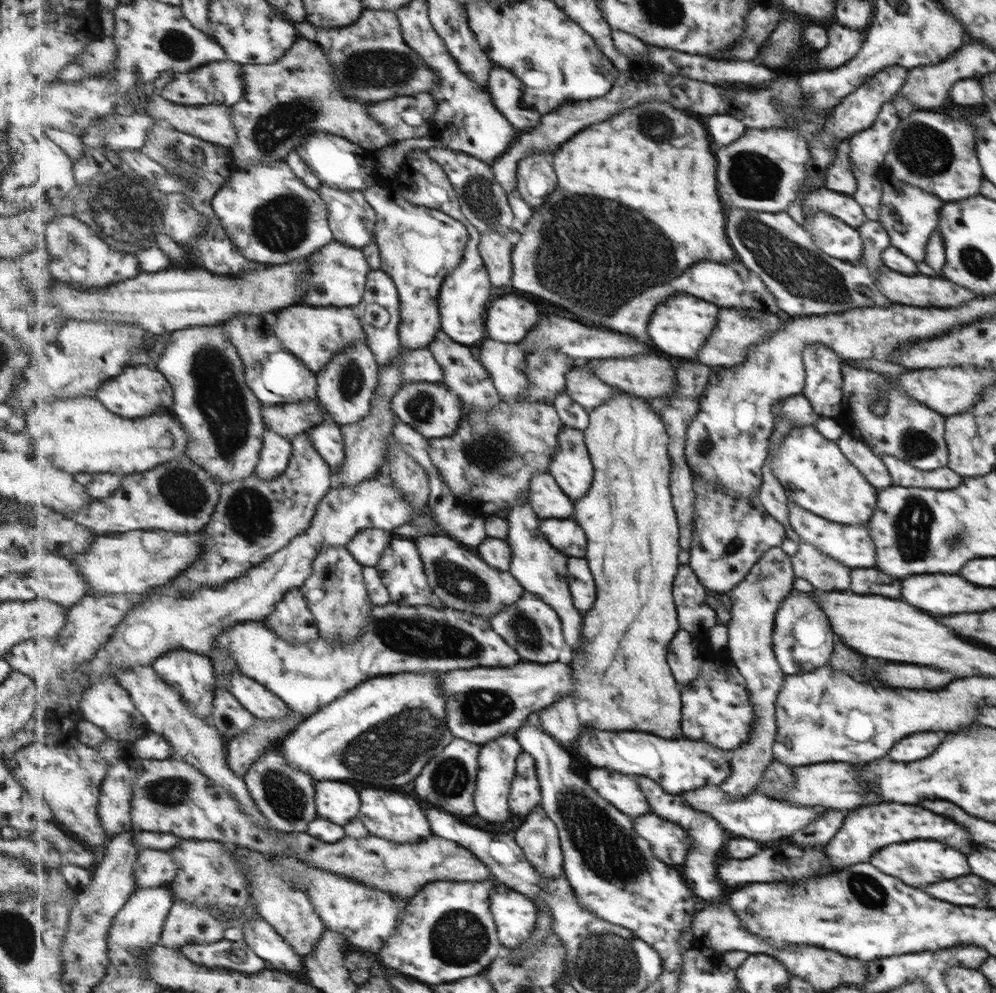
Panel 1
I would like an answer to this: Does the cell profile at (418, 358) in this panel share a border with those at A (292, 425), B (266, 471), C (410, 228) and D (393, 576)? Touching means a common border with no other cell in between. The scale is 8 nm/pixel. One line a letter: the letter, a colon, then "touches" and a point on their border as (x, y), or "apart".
A: apart
B: apart
C: touches (418, 349)
D: apart

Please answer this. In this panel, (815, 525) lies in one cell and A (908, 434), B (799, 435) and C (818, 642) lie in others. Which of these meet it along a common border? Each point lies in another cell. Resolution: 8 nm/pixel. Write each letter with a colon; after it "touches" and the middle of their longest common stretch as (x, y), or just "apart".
A: apart
B: touches (824, 517)
C: apart

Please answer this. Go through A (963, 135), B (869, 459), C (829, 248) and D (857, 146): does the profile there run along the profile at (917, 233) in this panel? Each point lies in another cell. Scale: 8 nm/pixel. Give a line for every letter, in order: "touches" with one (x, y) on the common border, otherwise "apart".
A: touches (911, 185)
B: apart
C: apart
D: touches (881, 192)

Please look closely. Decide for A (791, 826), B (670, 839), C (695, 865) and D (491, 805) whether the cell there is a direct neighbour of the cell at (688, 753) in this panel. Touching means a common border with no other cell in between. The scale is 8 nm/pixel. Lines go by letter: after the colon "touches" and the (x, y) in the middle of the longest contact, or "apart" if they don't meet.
A: touches (699, 787)
B: apart
C: touches (658, 784)
D: apart

